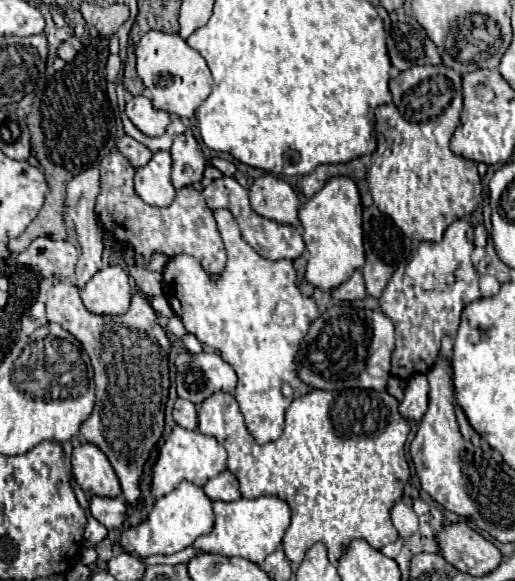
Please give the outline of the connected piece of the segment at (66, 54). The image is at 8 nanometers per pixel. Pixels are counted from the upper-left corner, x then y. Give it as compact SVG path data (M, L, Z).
M72 36L72 38L68 38L66 42L62 42L62 46L58 48L58 56L60 56L62 60L66 60L66 62L72 62L74 56L80 52L80 48L82 48L80 40Z

